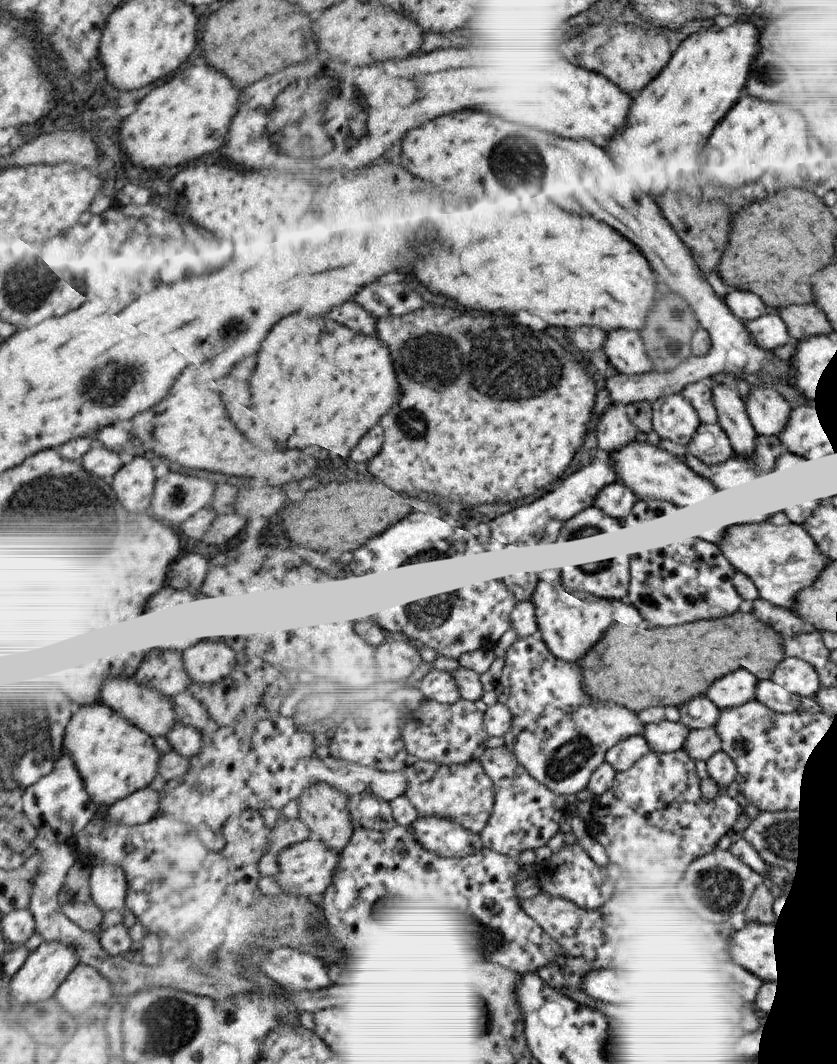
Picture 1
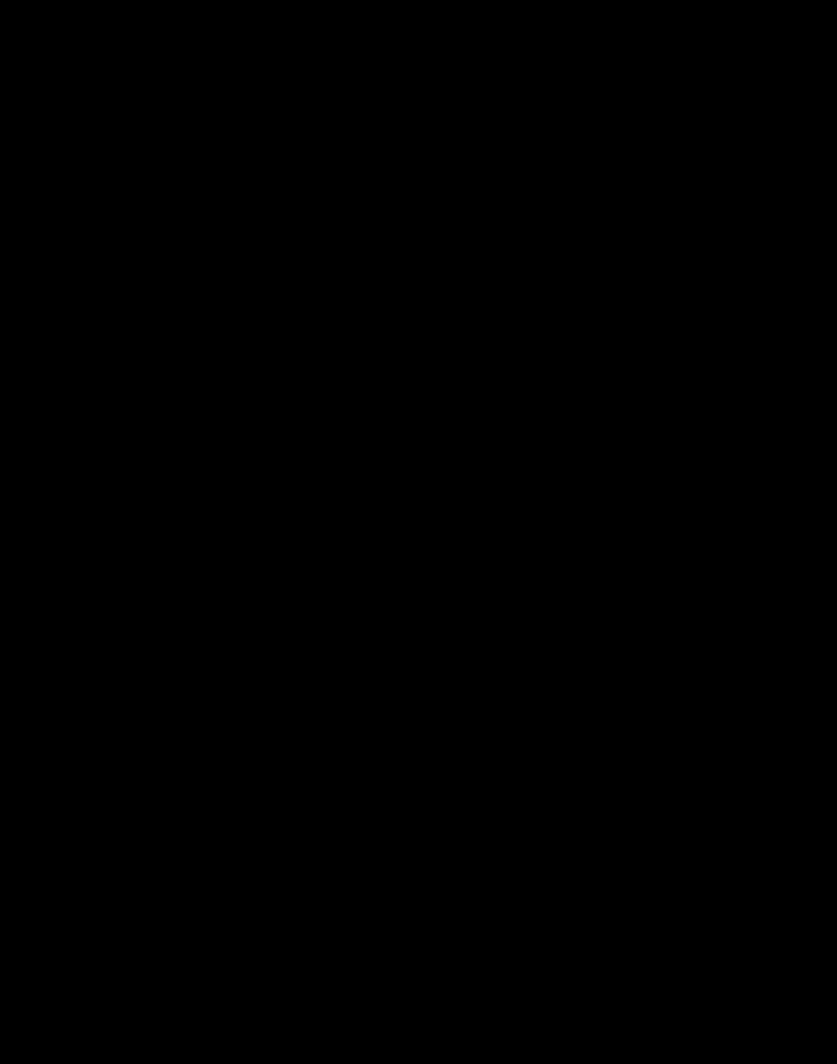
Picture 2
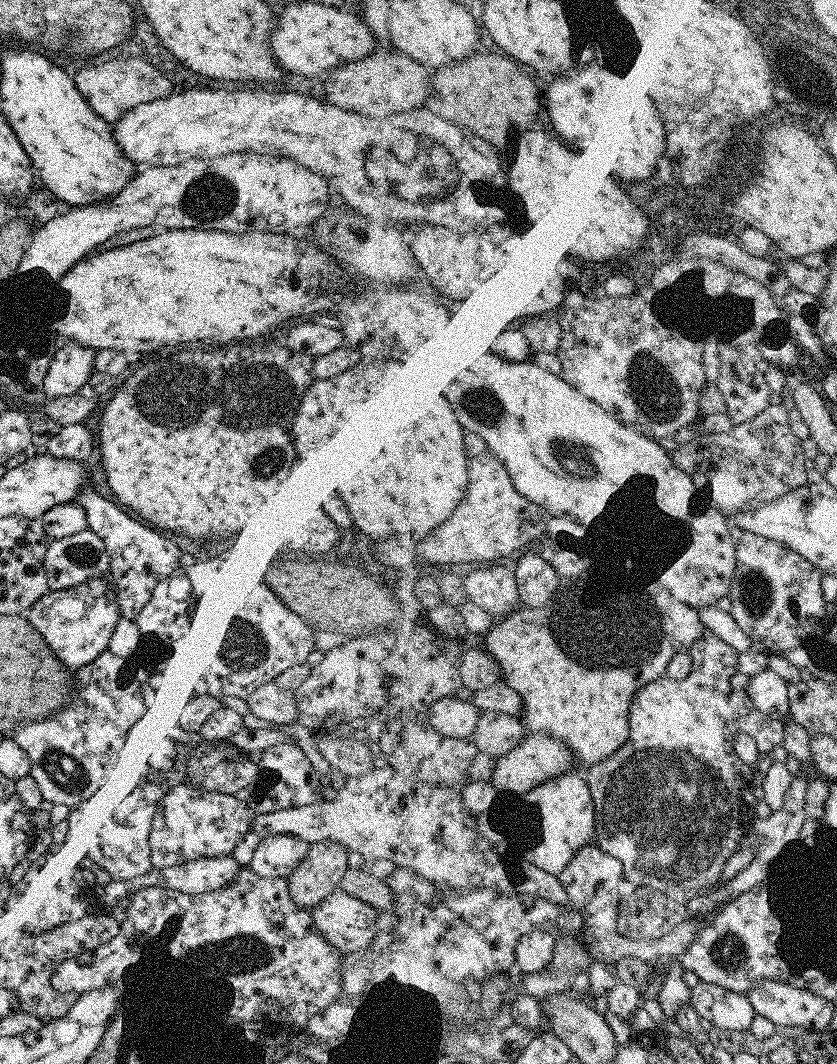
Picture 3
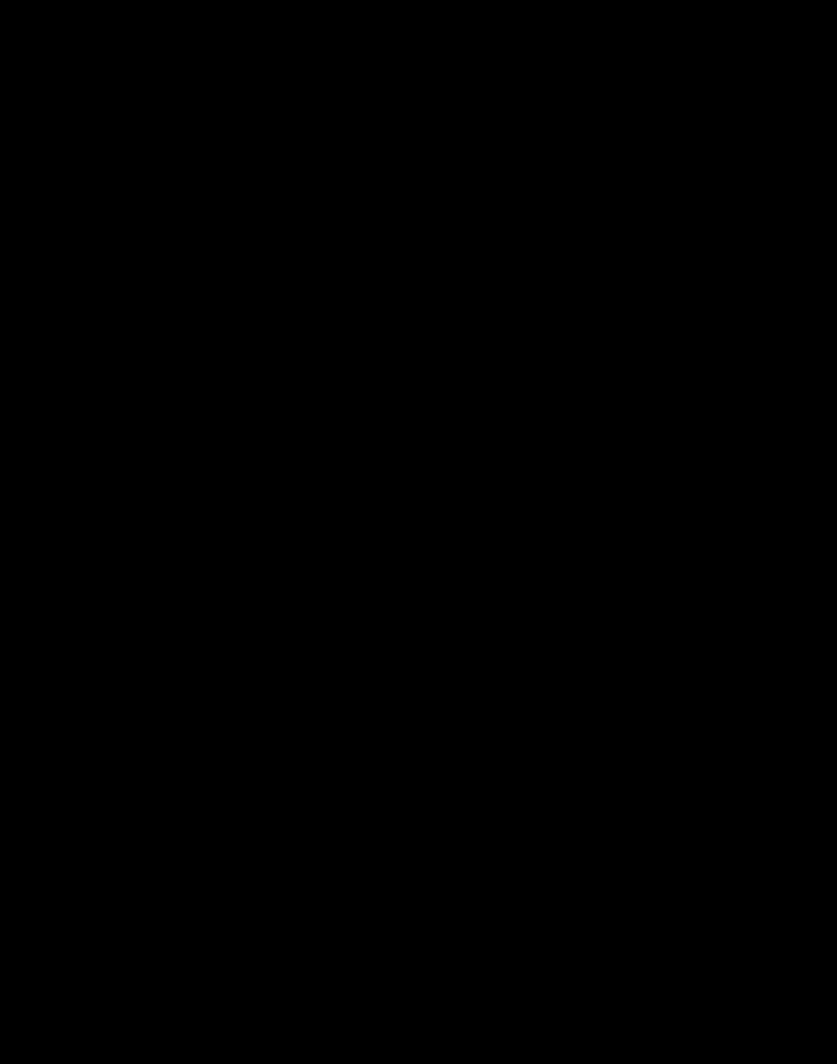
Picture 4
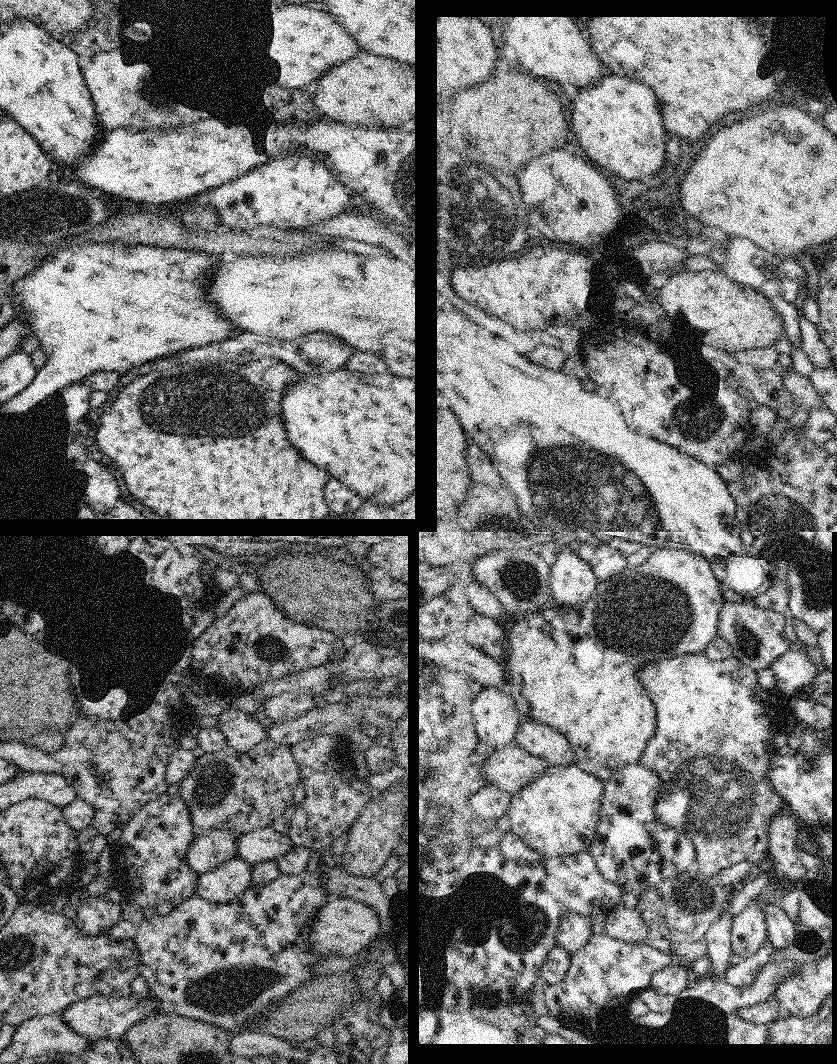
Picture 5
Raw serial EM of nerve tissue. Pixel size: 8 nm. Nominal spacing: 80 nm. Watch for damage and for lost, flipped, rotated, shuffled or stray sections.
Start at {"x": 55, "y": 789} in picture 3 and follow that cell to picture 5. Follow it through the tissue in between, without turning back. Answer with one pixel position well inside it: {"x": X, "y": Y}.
{"x": 117, "y": 766}

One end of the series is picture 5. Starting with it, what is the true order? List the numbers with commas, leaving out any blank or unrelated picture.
5, 1, 3

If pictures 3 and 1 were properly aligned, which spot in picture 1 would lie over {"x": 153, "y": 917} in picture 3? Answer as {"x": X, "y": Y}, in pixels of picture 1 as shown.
{"x": 477, "y": 887}

